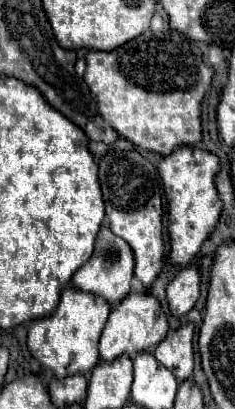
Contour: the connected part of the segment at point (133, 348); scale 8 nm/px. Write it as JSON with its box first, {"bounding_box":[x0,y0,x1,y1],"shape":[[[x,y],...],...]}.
{"bounding_box":[99,291,169,361],"shape":[[[135,291],[129,297],[121,299],[117,305],[113,305],[109,319],[105,323],[105,329],[101,333],[99,341],[99,353],[101,359],[113,361],[119,355],[137,355],[141,351],[153,351],[153,347],[165,339],[169,327],[167,327],[167,315],[161,309],[161,303],[155,295],[145,291]]]}

